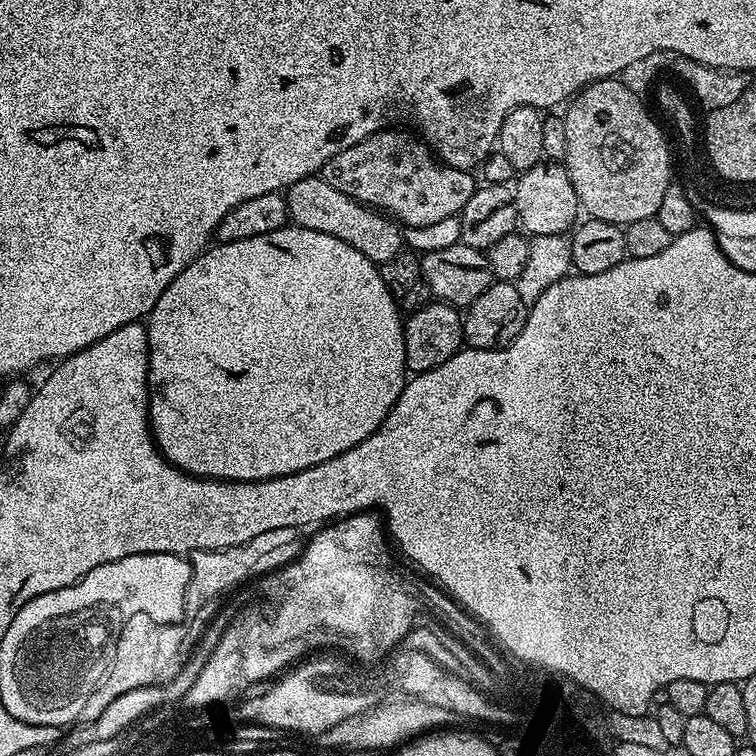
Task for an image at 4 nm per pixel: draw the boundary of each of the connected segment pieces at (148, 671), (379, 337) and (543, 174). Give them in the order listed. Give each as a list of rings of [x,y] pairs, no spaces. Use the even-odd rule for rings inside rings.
[[[224,547],[210,550],[199,549],[189,552],[172,552],[172,560],[180,560],[180,564],[188,564],[188,584],[184,584],[184,596],[180,596],[180,616],[176,620],[160,620],[160,612],[132,612],[132,616],[126,618],[119,638],[116,640],[116,653],[112,656],[112,664],[108,668],[108,673],[94,686],[94,694],[86,698],[86,706],[82,706],[80,716],[84,716],[81,724],[94,722],[114,698],[119,698],[121,694],[127,694],[129,690],[138,690],[151,684],[157,686],[167,685],[168,681],[177,676],[184,668],[184,663],[188,660],[188,655],[195,648],[202,630],[212,621],[212,617],[220,611],[220,607],[233,592],[228,588],[220,588],[216,596],[209,600],[204,600],[200,608],[189,606],[186,603],[188,598],[188,588],[192,588],[192,580],[196,576],[196,556],[208,556],[210,553],[224,552]]]
[[[285,226],[273,232],[258,234],[254,238],[242,238],[238,242],[213,243],[205,248],[198,258],[194,258],[194,262],[190,262],[190,266],[186,266],[186,270],[182,270],[182,274],[178,274],[178,278],[174,278],[174,282],[170,282],[170,286],[166,286],[166,290],[162,290],[162,298],[158,298],[158,302],[154,302],[151,312],[146,317],[146,327],[148,329],[148,422],[152,429],[152,438],[156,441],[156,449],[175,468],[189,472],[191,476],[202,476],[210,480],[269,480],[301,472],[310,466],[318,466],[322,462],[330,462],[330,458],[338,458],[338,454],[358,446],[358,442],[370,438],[370,434],[374,434],[374,430],[378,430],[378,426],[384,421],[386,414],[390,414],[394,402],[398,402],[406,383],[404,320],[401,309],[396,307],[386,282],[382,282],[382,274],[378,265],[370,258],[366,258],[366,254],[358,254],[358,250],[354,250],[354,246],[342,242],[342,238],[334,238],[330,234],[322,234],[318,230]]]
[[[541,162],[523,169],[514,184],[514,203],[519,223],[529,237],[567,233],[577,223],[576,215],[582,212],[570,174],[560,162]]]

